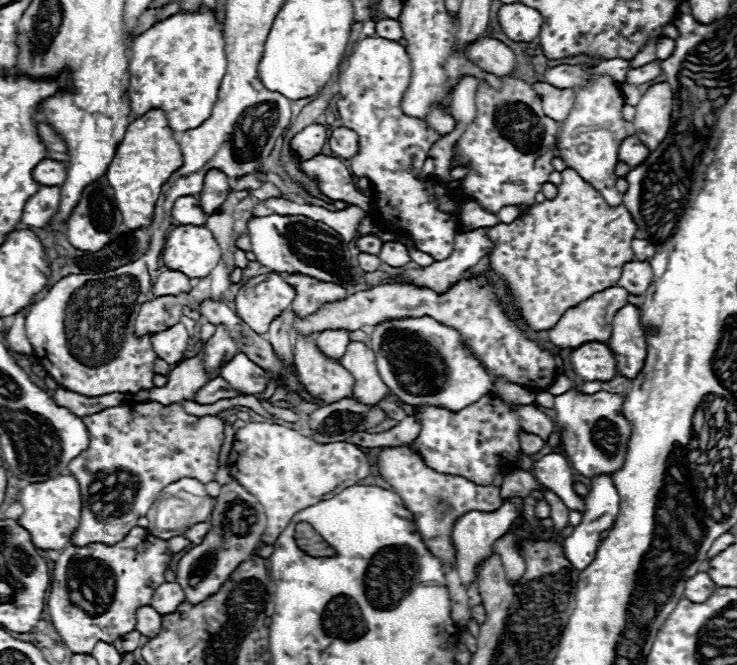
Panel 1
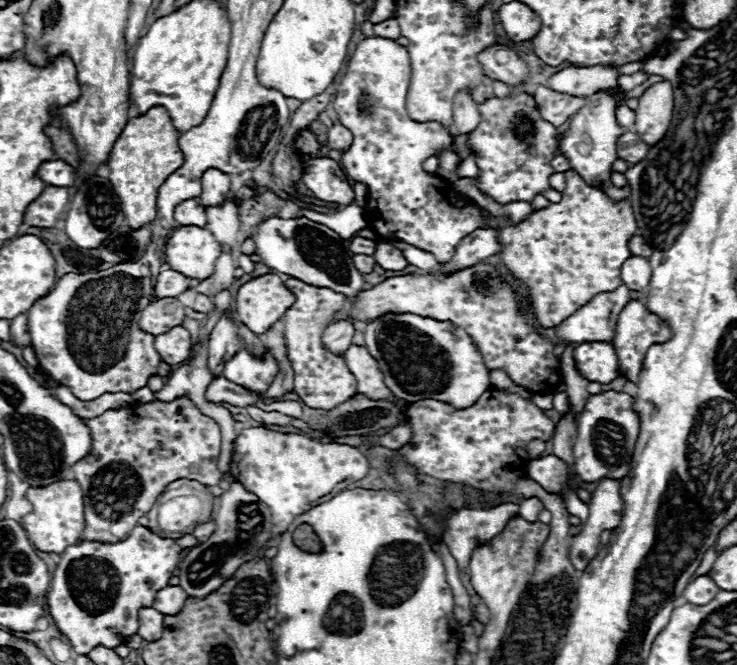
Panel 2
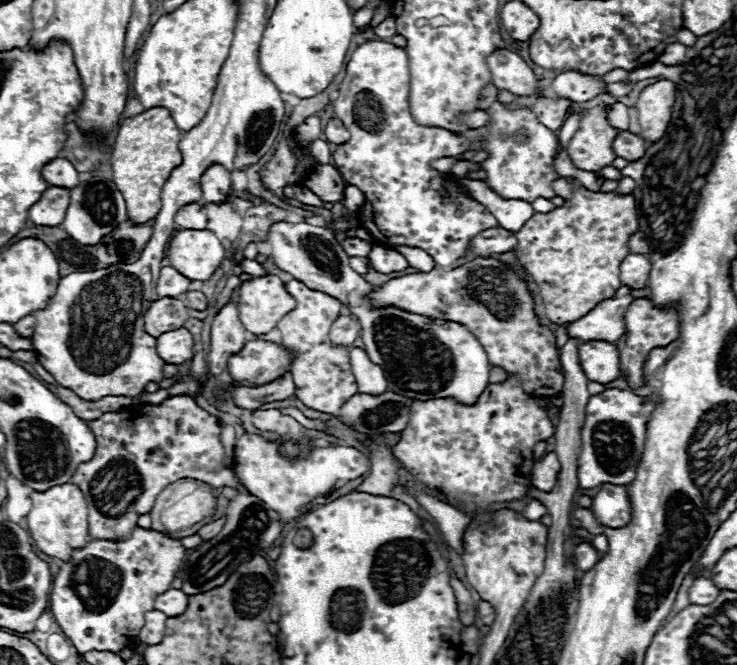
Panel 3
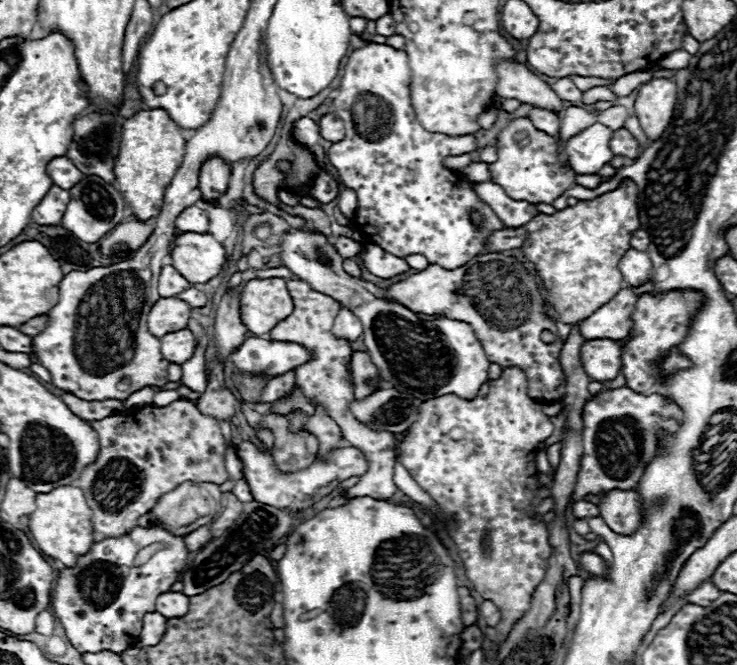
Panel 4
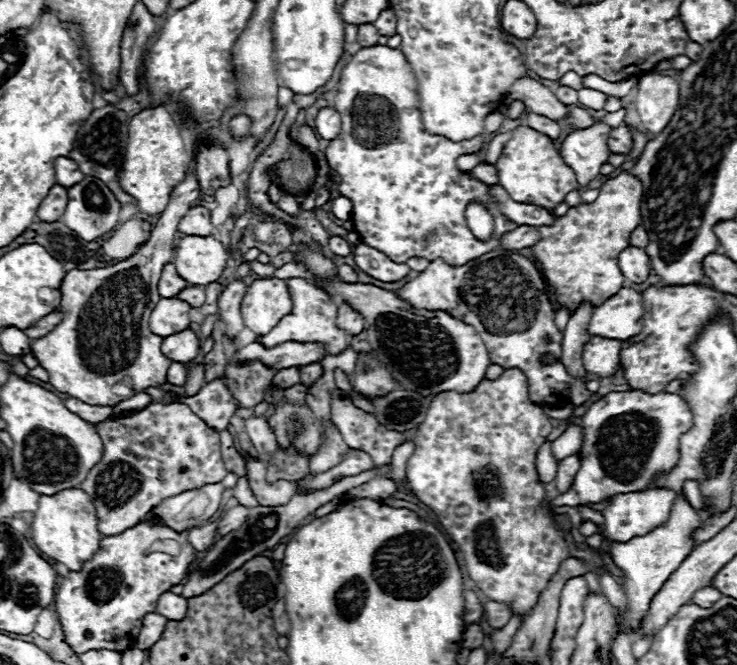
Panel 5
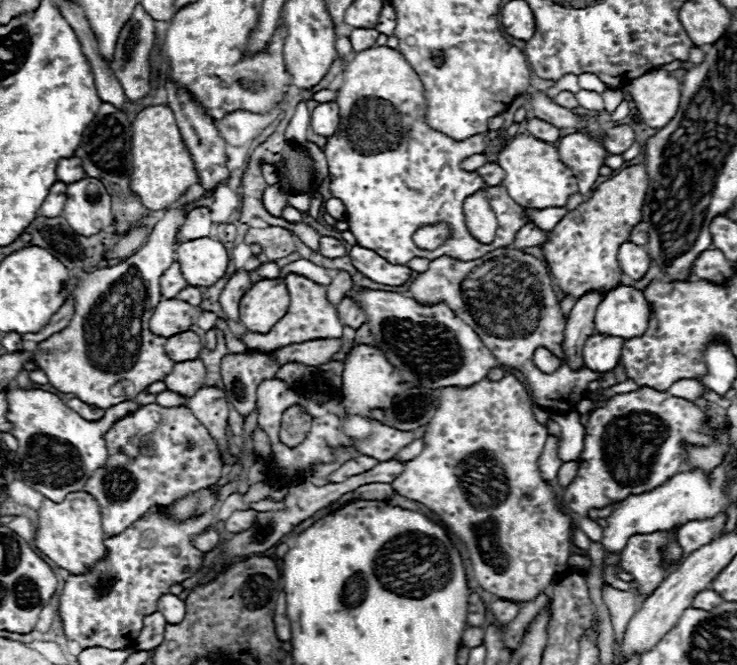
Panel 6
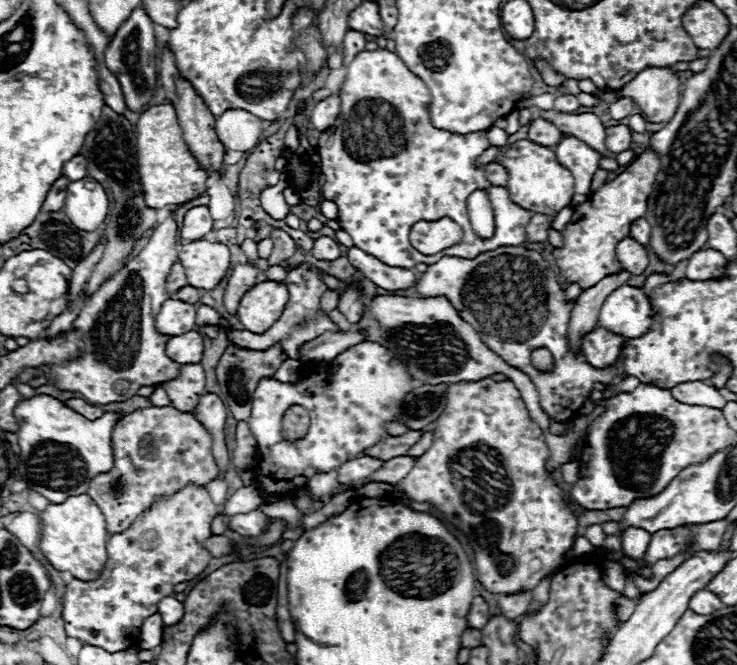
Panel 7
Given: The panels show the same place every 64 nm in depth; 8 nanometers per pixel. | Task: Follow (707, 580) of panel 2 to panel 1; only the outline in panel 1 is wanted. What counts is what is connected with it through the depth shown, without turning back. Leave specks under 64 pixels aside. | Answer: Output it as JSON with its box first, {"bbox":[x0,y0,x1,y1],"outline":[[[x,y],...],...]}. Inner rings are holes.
{"bbox":[684,572,716,604],"outline":[[[698,572],[696,576],[692,576],[692,580],[688,580],[684,588],[684,598],[700,604],[700,602],[706,602],[714,590],[716,590],[716,584],[710,580],[710,576],[706,572]]]}

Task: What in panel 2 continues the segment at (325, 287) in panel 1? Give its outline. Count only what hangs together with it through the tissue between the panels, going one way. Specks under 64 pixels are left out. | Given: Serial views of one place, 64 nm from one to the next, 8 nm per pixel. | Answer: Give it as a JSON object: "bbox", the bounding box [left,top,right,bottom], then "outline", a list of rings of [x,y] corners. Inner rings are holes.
{"bbox":[284,278,356,410],"outline":[[[288,278],[286,286],[296,296],[294,306],[284,314],[284,342],[294,370],[294,392],[310,408],[332,410],[356,394],[356,378],[348,370],[344,356],[330,352],[322,344],[324,330],[340,316],[346,300],[328,288],[312,288],[296,278]]]}

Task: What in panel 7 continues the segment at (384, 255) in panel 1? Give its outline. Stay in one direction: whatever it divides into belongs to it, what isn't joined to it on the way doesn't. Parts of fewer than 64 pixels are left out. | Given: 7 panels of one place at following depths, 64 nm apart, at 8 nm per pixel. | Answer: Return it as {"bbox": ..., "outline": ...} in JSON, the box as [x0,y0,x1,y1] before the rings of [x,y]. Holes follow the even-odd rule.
{"bbox":[348,246,416,292],"outline":[[[356,246],[348,250],[348,260],[352,262],[352,266],[356,266],[362,272],[362,276],[366,276],[368,280],[372,280],[376,286],[384,290],[390,290],[390,292],[408,290],[416,284],[416,276],[412,274],[412,270],[386,266],[384,262],[376,260],[374,256],[368,256]]]}

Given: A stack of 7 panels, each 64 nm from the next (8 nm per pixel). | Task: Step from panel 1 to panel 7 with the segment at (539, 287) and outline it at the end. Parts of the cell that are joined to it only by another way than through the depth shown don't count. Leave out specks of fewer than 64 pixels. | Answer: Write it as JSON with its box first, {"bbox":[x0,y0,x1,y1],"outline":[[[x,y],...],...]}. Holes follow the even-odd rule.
{"bbox":[552,148,660,290],"outline":[[[646,148],[640,156],[634,158],[632,164],[624,168],[614,180],[606,182],[598,192],[594,192],[584,204],[580,204],[574,212],[574,220],[562,230],[564,248],[552,250],[552,258],[560,268],[560,274],[566,278],[568,284],[576,282],[582,290],[592,288],[604,276],[618,272],[622,266],[616,258],[616,244],[630,234],[630,224],[638,216],[646,212],[646,200],[652,194],[652,186],[656,174],[660,172],[660,156]]]}

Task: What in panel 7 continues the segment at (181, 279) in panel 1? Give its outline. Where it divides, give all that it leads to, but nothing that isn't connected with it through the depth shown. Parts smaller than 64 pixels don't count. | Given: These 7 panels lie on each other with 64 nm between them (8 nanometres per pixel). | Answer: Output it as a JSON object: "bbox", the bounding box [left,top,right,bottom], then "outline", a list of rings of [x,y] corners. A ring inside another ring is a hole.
{"bbox":[168,262,186,294],"outline":[[[176,262],[172,266],[172,272],[168,276],[168,294],[176,294],[180,288],[186,286],[186,274],[184,274],[184,268],[180,262]]]}

